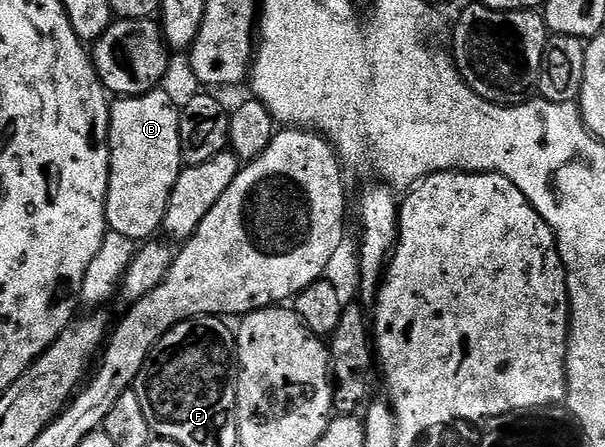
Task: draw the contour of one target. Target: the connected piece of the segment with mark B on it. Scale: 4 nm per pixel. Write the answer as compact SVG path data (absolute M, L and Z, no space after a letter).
M157 87L152 92L143 93L137 97L120 97L111 102L108 111L110 115L110 127L108 128L110 179L108 180L106 219L111 232L126 235L126 239L134 243L147 242L161 232L166 207L174 191L174 183L180 178L180 170L184 165L180 142L181 106L175 105L171 95L163 93L162 90L163 88Z

